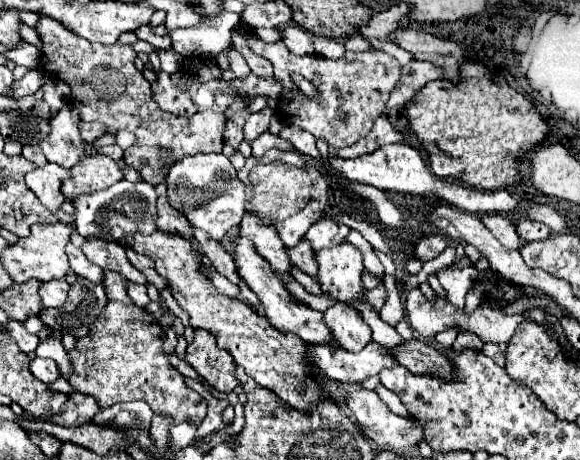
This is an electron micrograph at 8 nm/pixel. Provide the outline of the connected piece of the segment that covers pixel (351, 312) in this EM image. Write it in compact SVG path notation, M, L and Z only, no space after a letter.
M345 303L331 305L323 313L323 321L345 351L357 353L371 341L371 327L363 321L357 309Z

